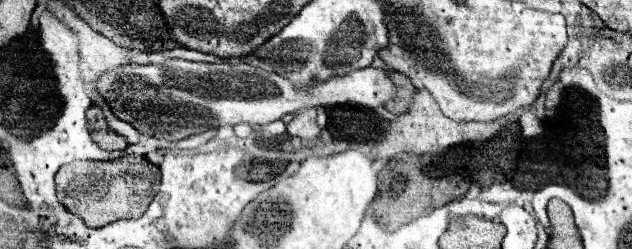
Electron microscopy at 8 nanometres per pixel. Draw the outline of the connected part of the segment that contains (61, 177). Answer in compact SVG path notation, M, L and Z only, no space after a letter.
M126 154L116 160L74 160L56 174L58 200L76 212L86 226L100 228L122 218L140 218L160 190L160 168L144 156Z

